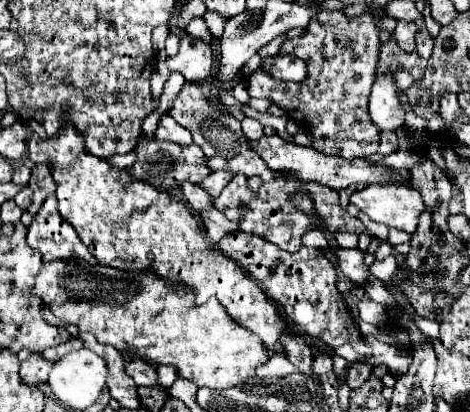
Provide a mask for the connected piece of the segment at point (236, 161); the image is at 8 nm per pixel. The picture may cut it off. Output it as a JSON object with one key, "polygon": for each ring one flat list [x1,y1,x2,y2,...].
{"polygon":[[185,82,181,92,177,94,177,98,173,100,169,114,193,134,193,142,205,152,207,166,211,170,231,170,233,174,245,174,247,178,259,176,259,178,263,178,263,182,273,182,275,178,281,176,279,172,271,170,263,162,263,158,259,158,259,154,253,154,251,150,243,148,245,134,241,130,241,122,237,118,233,118,231,114,223,112,221,106,211,106,211,100,207,96,203,96,203,90,199,84]]}

